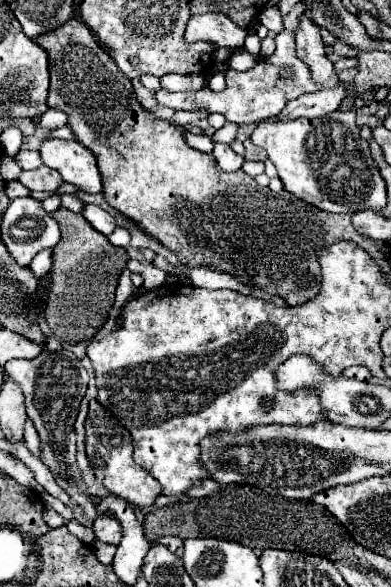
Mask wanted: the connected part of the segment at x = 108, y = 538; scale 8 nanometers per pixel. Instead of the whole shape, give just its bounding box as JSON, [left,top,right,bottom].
[92,514,122,546]

